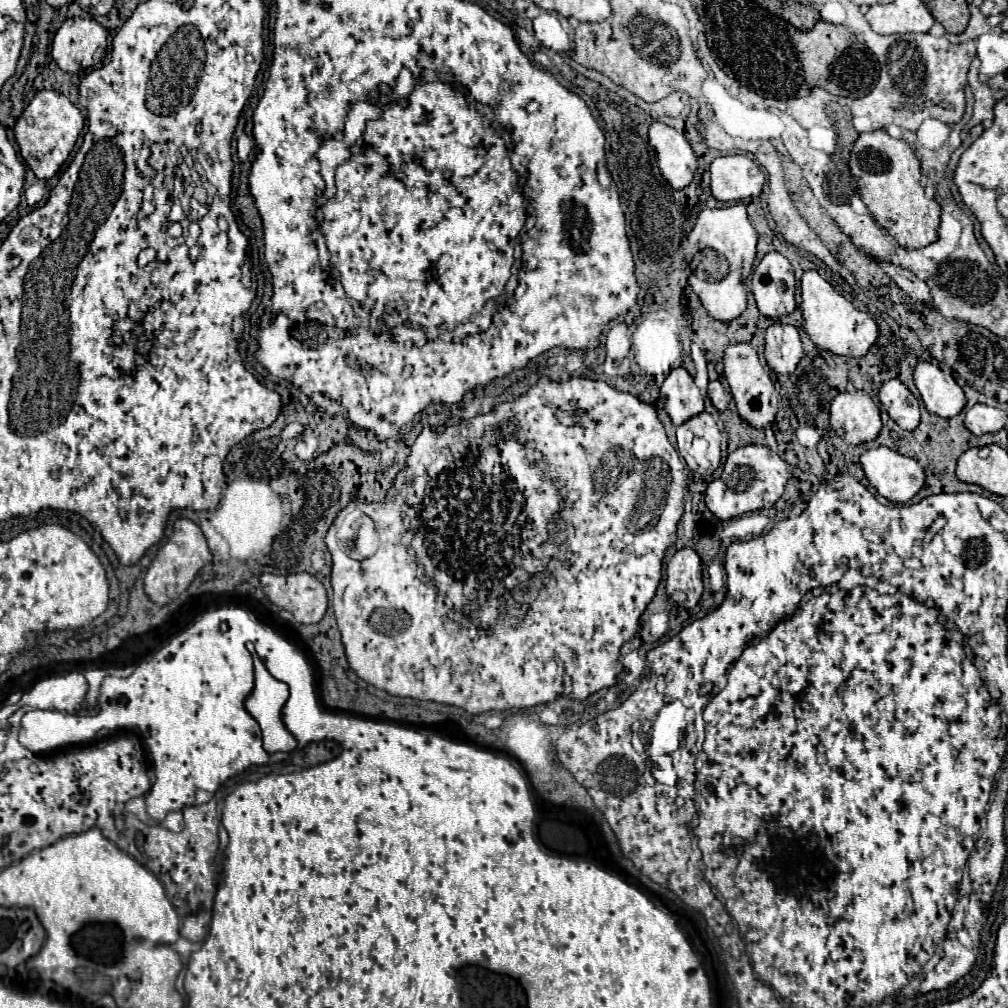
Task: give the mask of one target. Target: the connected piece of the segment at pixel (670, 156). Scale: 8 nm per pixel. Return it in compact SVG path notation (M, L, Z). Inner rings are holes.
M654 122L648 132L648 142L656 150L660 172L670 182L670 186L676 190L688 186L698 168L696 154L688 140L678 130L662 122Z

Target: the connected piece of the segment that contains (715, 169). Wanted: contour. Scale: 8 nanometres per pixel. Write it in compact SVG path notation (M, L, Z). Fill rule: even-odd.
M744 154L720 156L710 164L712 196L722 202L736 202L760 196L766 182L758 162Z

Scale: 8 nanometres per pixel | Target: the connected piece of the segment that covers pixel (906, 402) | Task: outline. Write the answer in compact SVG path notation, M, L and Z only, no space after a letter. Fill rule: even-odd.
M900 380L884 382L878 392L878 398L882 402L882 408L900 428L914 430L920 424L918 400Z

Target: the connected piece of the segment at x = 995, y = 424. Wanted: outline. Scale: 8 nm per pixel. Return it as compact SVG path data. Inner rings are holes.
M974 404L968 412L966 412L966 418L964 418L964 424L966 428L980 436L980 434L988 434L988 432L998 432L1002 430L1004 426L1004 416L1006 416L1004 410L1000 408L992 408L992 406L986 406L986 404Z

